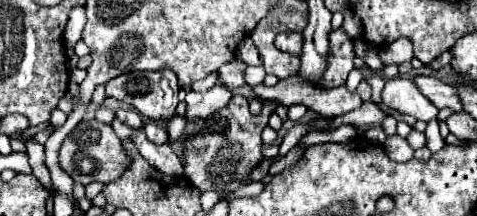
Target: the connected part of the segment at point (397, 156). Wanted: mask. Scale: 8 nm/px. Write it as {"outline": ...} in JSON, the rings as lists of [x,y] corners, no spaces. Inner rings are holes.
{"outline":[[[389,136],[387,142],[385,142],[385,152],[391,160],[395,162],[405,162],[405,160],[411,160],[413,158],[413,148],[409,146],[409,142],[401,136]]]}

